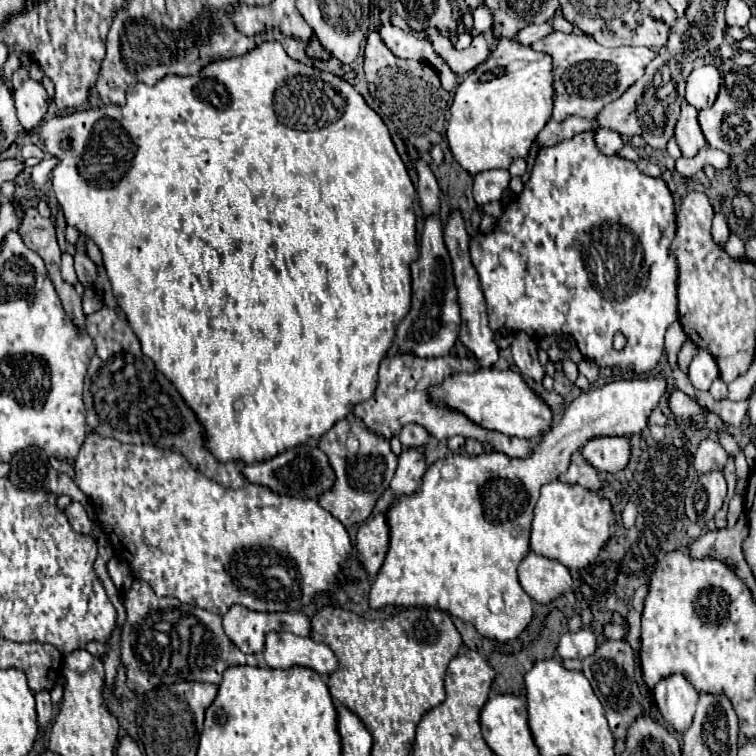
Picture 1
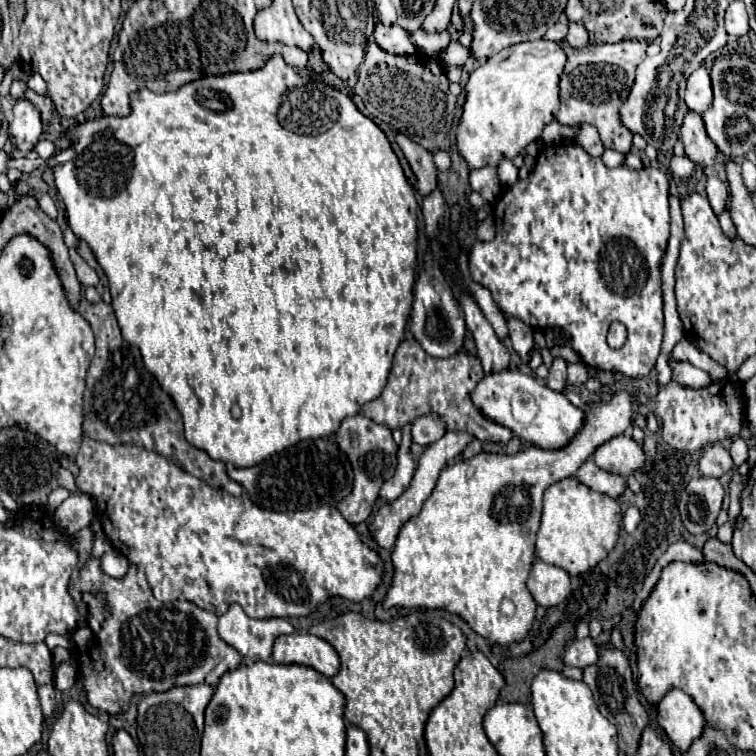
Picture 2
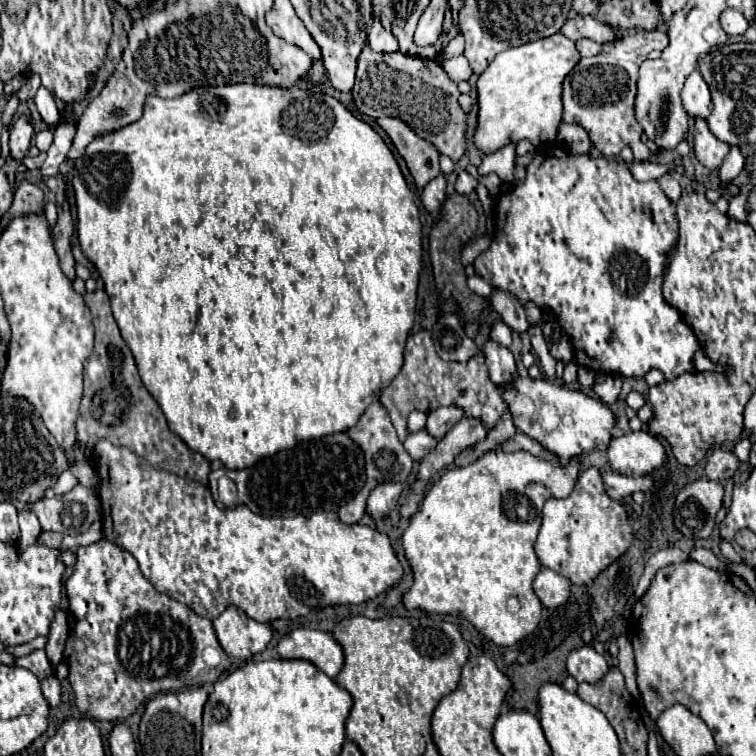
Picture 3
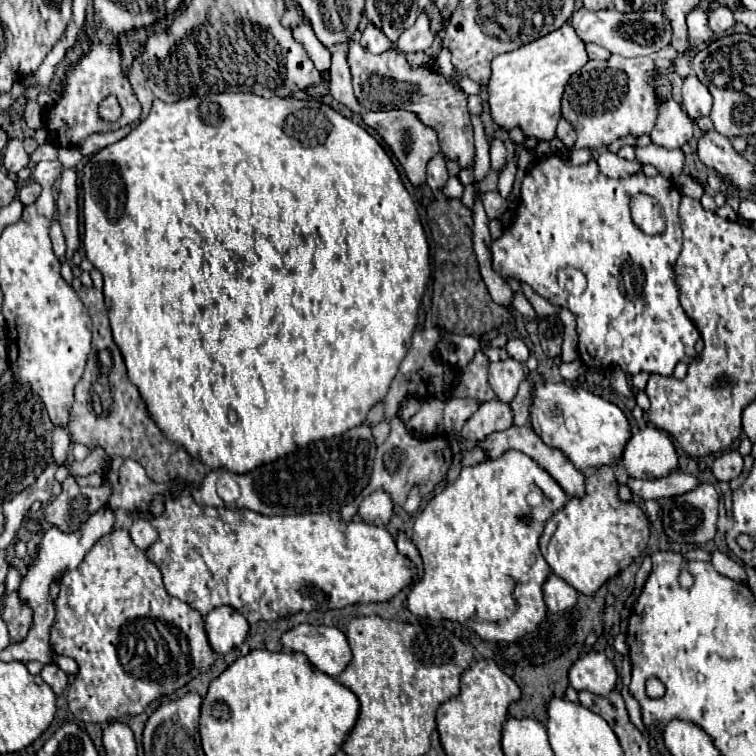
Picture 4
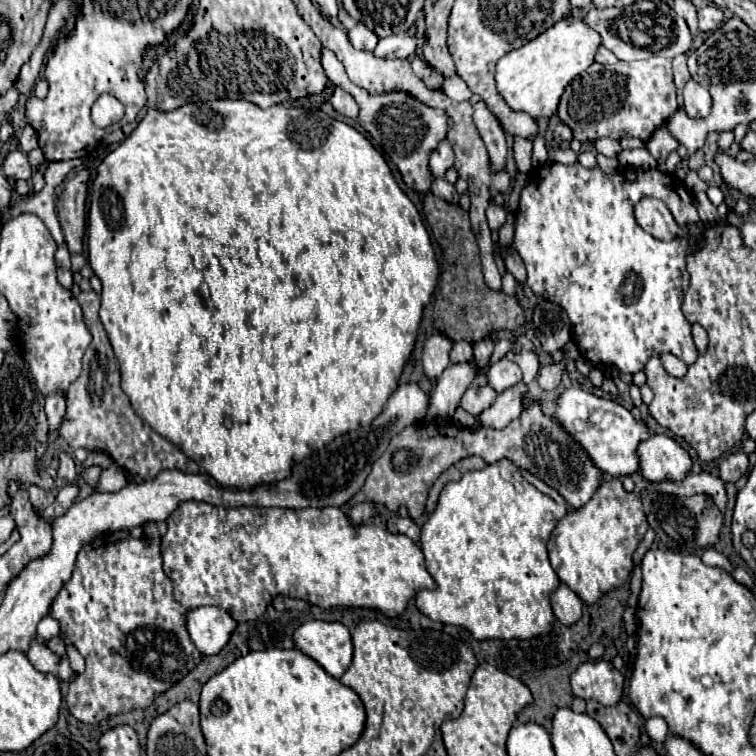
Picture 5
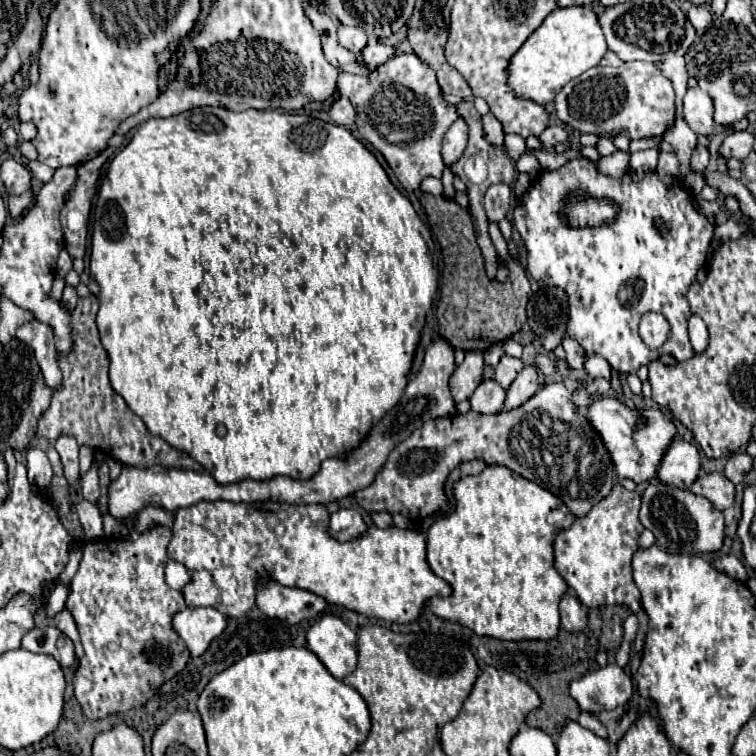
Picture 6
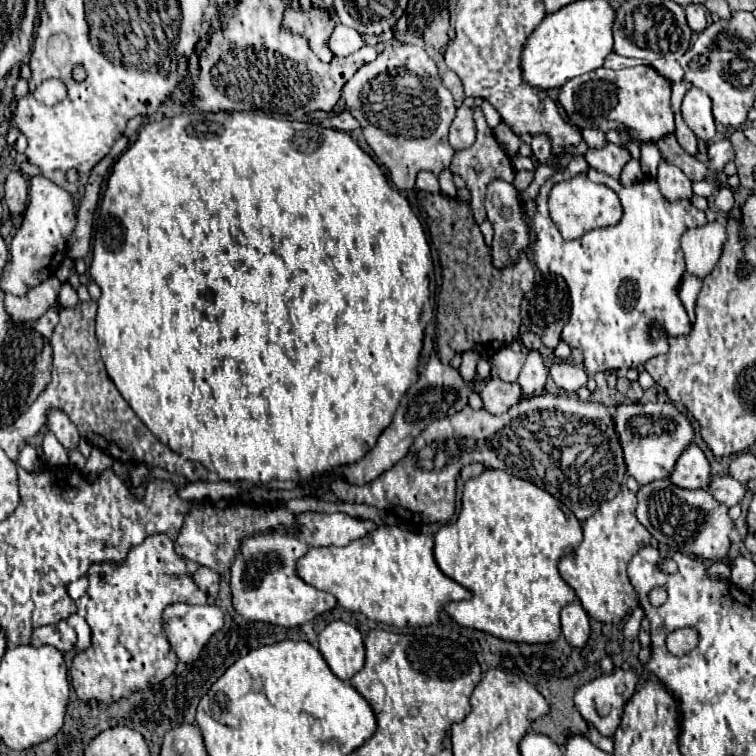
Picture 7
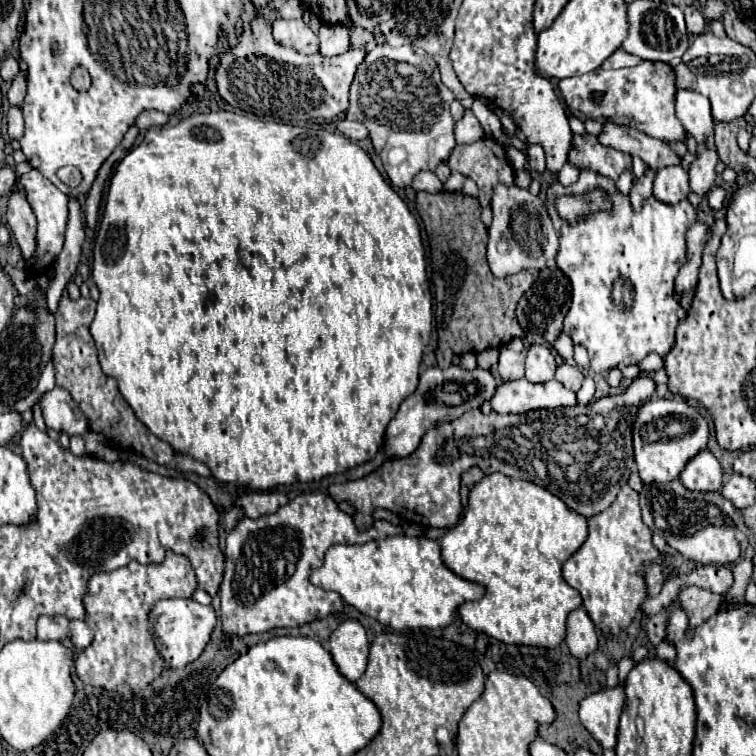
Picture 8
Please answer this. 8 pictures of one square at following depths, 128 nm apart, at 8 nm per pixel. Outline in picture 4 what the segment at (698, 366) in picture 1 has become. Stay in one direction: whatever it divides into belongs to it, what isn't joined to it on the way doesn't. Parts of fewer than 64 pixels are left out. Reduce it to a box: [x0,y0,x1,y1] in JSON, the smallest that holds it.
[490,154,700,376]

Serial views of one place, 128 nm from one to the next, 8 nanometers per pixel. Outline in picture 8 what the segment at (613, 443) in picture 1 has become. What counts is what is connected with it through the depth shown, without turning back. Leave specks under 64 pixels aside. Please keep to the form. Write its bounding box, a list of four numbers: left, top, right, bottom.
[680,450,722,492]

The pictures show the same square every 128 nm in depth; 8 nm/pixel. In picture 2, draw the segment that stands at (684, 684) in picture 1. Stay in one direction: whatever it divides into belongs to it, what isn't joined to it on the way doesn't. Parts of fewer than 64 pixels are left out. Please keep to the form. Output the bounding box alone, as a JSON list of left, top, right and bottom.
[658,688,704,752]

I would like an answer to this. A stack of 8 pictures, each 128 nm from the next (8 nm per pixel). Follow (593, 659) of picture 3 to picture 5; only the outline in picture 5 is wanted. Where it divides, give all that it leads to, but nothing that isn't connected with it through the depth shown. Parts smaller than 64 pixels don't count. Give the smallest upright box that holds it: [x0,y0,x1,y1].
[570,658,624,706]

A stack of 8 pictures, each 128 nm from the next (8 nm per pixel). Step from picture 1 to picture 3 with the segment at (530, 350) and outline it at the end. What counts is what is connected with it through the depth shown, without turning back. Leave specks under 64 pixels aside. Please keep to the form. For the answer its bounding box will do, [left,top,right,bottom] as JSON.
[492,288,528,334]

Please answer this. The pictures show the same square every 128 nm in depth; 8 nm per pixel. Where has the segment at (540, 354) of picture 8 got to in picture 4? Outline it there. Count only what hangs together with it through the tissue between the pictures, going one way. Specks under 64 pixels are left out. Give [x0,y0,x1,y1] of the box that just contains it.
[462,400,512,442]

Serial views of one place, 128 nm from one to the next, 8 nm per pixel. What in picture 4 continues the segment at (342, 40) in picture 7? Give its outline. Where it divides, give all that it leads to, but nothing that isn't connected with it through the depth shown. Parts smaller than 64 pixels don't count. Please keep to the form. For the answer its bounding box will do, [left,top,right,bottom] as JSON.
[360,24,392,54]

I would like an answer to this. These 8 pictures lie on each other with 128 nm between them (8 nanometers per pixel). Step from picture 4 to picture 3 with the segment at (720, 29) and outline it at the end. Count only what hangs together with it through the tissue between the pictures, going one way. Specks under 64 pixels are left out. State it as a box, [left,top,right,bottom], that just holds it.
[720,8,748,36]

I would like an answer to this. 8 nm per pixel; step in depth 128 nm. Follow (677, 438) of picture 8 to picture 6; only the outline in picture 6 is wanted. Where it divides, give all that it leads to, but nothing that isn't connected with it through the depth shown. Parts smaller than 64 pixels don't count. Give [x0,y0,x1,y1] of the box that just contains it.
[586,398,676,484]

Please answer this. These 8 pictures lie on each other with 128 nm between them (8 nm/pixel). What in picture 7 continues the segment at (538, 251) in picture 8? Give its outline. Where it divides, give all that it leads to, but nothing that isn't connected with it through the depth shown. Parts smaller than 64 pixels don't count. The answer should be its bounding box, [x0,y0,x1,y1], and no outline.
[486,180,530,266]

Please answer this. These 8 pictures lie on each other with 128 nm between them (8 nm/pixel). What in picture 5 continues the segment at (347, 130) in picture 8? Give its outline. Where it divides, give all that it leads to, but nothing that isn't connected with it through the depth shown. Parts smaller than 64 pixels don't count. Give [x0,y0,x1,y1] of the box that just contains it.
[330,88,358,118]

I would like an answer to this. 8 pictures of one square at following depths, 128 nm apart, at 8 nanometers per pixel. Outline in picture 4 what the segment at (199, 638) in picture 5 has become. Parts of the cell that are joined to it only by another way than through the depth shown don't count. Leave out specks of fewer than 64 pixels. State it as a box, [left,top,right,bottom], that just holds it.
[204,606,250,654]

